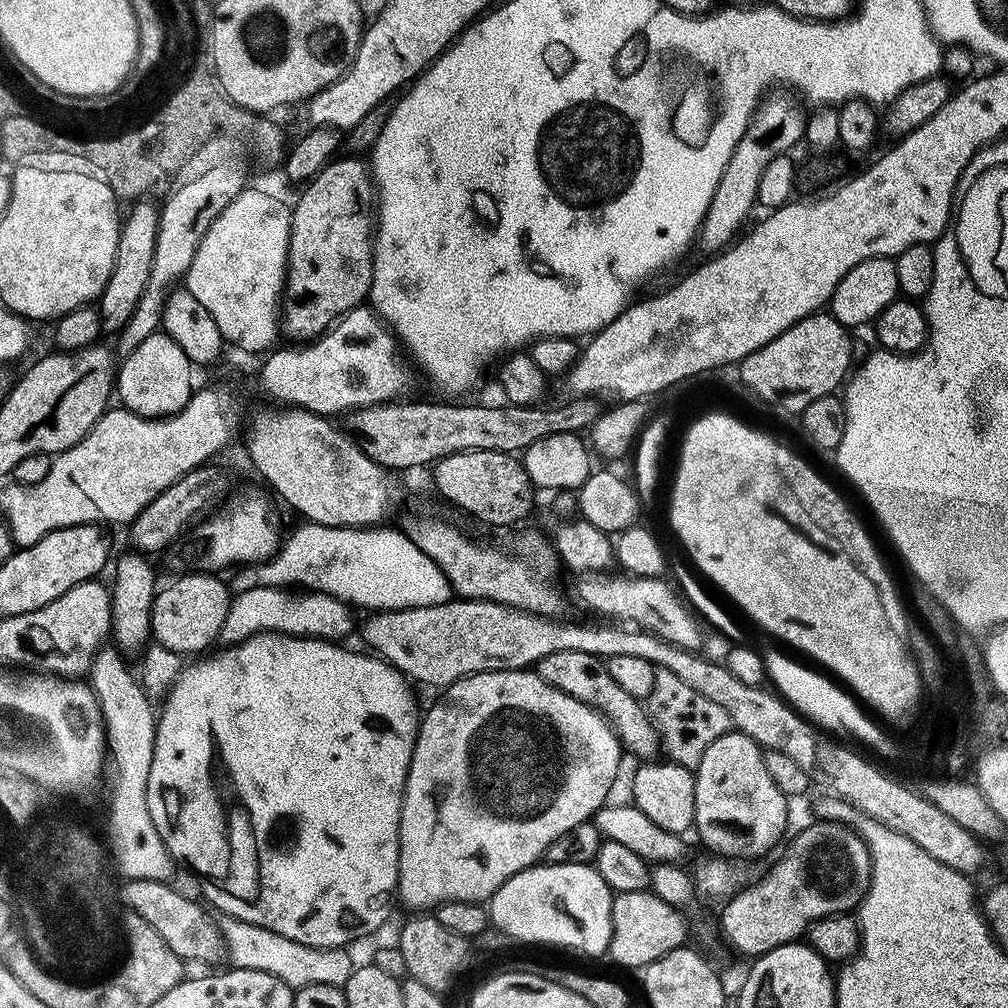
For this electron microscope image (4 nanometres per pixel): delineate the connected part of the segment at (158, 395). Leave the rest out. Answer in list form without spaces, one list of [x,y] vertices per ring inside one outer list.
[[[157,330],[119,365],[114,385],[119,403],[139,416],[163,418],[181,412],[192,396],[194,366],[182,354],[182,346]]]

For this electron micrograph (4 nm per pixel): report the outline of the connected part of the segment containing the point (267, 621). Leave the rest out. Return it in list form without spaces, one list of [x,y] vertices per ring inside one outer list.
[[[258,586],[233,595],[232,605],[226,614],[220,640],[225,645],[239,644],[241,640],[256,636],[259,632],[281,632],[283,636],[314,636],[333,642],[343,641],[343,636],[353,635],[353,609],[347,603],[324,592],[289,590]]]

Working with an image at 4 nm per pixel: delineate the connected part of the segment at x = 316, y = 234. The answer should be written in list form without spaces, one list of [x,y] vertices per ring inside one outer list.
[[[360,158],[333,159],[318,175],[303,185],[300,201],[291,205],[292,225],[288,243],[288,274],[282,293],[282,330],[297,343],[323,335],[352,308],[361,307],[372,290],[374,255],[374,181],[367,163]]]

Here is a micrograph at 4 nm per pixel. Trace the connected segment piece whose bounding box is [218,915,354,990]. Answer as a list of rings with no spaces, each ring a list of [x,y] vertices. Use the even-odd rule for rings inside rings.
[[[221,915],[218,927],[220,936],[224,940],[226,960],[229,960],[227,963],[231,967],[262,970],[266,974],[274,974],[274,978],[286,982],[293,990],[311,984],[343,988],[354,967],[354,961],[352,961],[347,947],[315,948],[306,946],[302,942],[282,938],[282,934],[274,934],[274,930],[266,930],[262,926],[254,926],[250,922],[242,922],[233,916]]]

